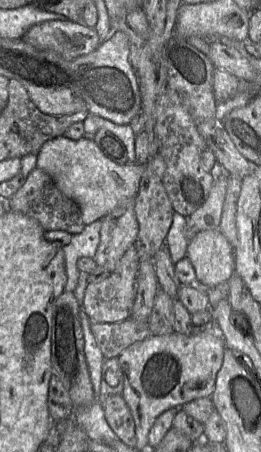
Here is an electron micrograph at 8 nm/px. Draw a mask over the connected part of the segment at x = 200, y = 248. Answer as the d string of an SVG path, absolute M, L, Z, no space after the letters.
M219 229L197 233L187 246L186 257L191 261L197 285L214 287L227 282L234 273L234 252Z

